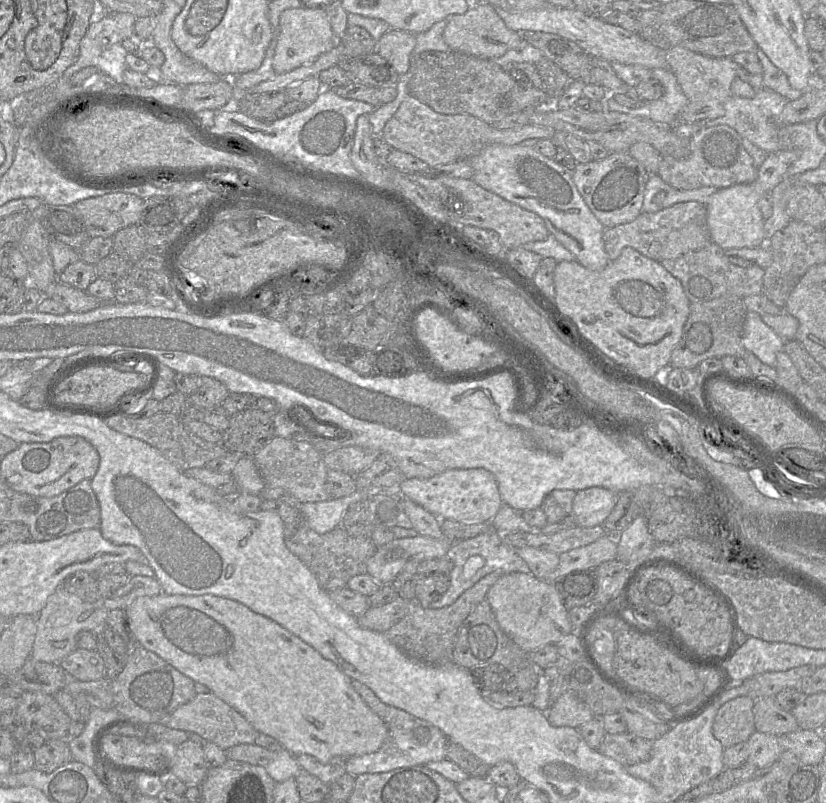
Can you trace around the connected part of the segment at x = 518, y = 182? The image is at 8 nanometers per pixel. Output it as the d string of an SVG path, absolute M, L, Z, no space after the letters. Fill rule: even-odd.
M520 144L487 145L478 154L470 157L469 160L474 170L473 181L482 188L499 195L505 200L536 213L543 219L550 235L553 235L566 249L573 253L577 261L586 269L601 271L610 263L603 243L603 235L606 228L585 203L574 184L571 172L565 167L556 163L554 159L549 159L537 152L534 148L525 147Z

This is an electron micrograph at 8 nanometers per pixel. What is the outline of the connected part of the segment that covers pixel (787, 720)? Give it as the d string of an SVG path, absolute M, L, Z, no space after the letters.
M774 697L755 699L753 706L755 730L775 735L787 735L799 729L795 717L782 709Z

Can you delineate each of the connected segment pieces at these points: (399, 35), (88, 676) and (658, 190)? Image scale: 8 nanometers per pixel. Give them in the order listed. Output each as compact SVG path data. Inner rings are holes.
M389 29L378 40L377 53L385 58L400 75L409 70L415 45L414 33Z
M77 648L59 665L69 677L79 681L96 681L105 678L103 659L97 651Z
M650 175L645 186L642 212L654 213L687 201L697 201L707 205L709 197L717 191L718 188L713 186L678 190L665 183L658 175Z

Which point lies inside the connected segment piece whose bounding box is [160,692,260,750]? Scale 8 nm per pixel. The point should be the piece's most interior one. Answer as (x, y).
(207, 715)

